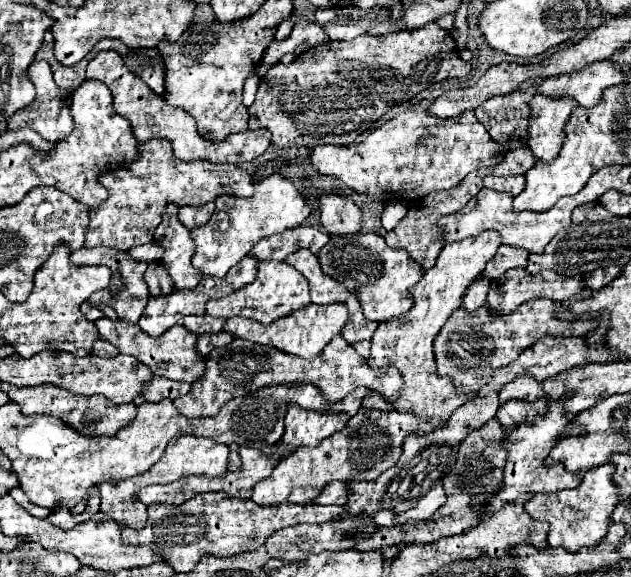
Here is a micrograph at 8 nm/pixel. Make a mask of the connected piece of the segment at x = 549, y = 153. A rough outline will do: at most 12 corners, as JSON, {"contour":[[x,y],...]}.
{"contour":[[573,99],[529,101],[529,149],[545,163],[565,141]]}

